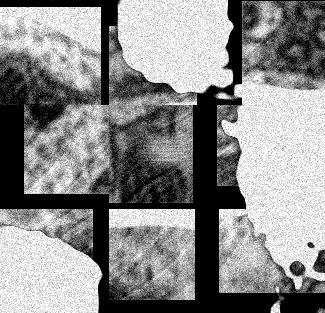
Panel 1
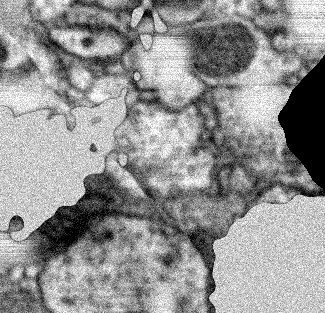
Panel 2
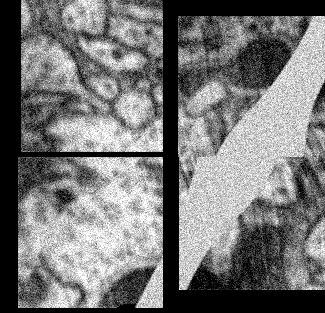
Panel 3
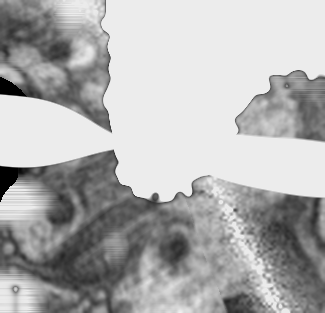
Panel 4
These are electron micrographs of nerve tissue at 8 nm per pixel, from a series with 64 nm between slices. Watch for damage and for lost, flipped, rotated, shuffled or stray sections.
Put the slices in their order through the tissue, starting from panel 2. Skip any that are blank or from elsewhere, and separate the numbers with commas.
2, 3, 4, 1

